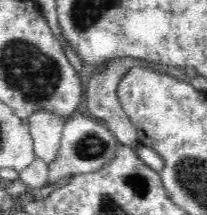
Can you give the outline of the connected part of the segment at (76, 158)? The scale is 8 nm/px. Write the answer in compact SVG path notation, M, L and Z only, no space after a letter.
M75 114L64 124L60 140L59 153L55 162L49 165L49 174L53 174L49 180L57 182L63 176L92 173L104 168L112 162L116 156L116 150L120 142L115 135L98 119L87 117L87 115Z

